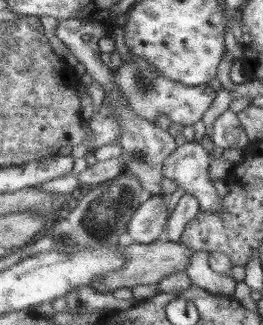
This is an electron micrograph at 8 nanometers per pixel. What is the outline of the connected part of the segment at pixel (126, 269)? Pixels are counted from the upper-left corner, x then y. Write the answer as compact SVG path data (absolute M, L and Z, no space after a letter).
M163 238L148 244L134 243L130 246L120 246L120 255L124 257L123 263L117 269L109 270L93 278L93 281L89 282L89 287L94 288L96 292L108 294L116 288L131 288L136 284L157 284L164 276L175 272L184 273L192 254L196 254L196 251Z

